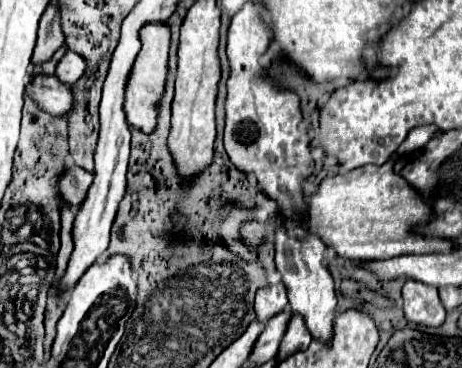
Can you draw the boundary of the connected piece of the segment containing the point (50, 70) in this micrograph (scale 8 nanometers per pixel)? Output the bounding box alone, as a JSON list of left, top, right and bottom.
[30,44,66,82]

